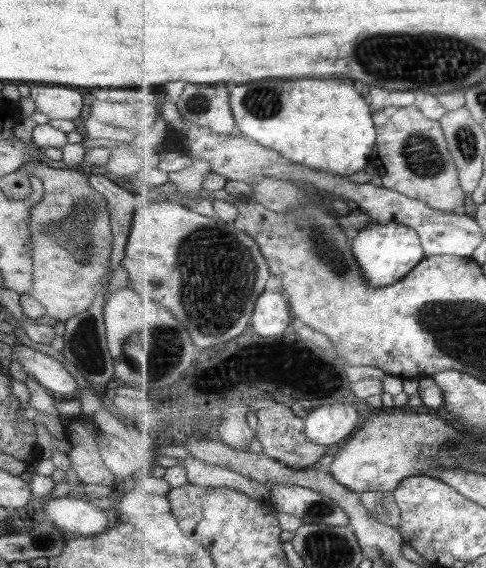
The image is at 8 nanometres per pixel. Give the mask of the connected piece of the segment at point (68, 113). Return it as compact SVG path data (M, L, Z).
M32 86L29 93L35 110L49 119L78 120L82 106L80 92L62 86Z

